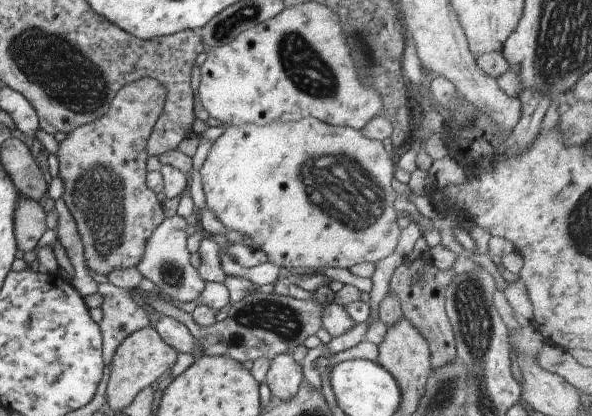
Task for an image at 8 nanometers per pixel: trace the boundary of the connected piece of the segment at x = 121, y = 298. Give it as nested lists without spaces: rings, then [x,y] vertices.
[[[111,282],[99,283],[97,293],[102,295],[103,302],[101,309],[103,312],[102,320],[99,323],[102,337],[102,357],[106,365],[111,365],[111,359],[117,351],[117,347],[121,342],[132,333],[145,329],[145,327],[153,328],[151,316],[138,304],[138,298],[132,293],[134,289],[121,289],[115,287]]]

